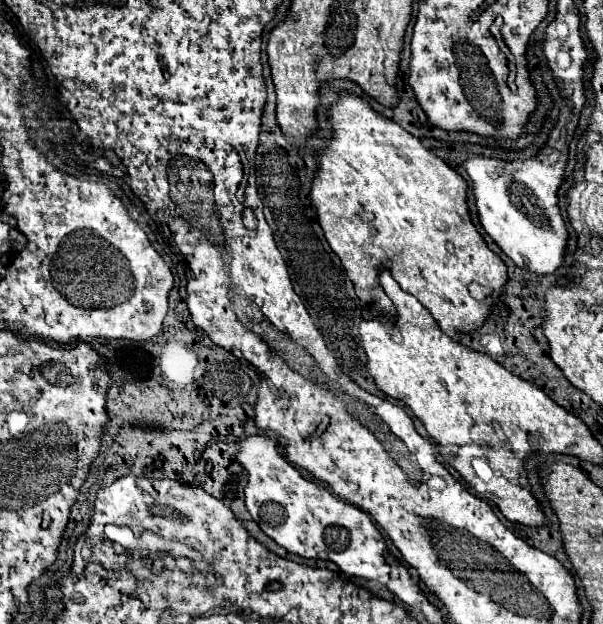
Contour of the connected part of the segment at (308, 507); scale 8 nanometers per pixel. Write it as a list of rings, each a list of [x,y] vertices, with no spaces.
[[[251,435],[239,441],[237,449],[237,461],[241,467],[247,471],[247,485],[245,485],[245,505],[251,515],[251,519],[281,547],[285,547],[289,553],[305,557],[305,559],[325,559],[333,561],[345,575],[349,577],[363,577],[363,579],[373,579],[385,585],[393,595],[397,595],[405,605],[413,607],[419,603],[421,589],[419,585],[411,579],[407,567],[397,563],[397,557],[387,549],[383,535],[377,531],[377,527],[369,521],[369,515],[357,509],[355,505],[341,501],[333,493],[329,493],[323,485],[313,483],[305,479],[299,469],[295,469],[283,455],[279,453],[279,443],[271,437],[265,435]]]

